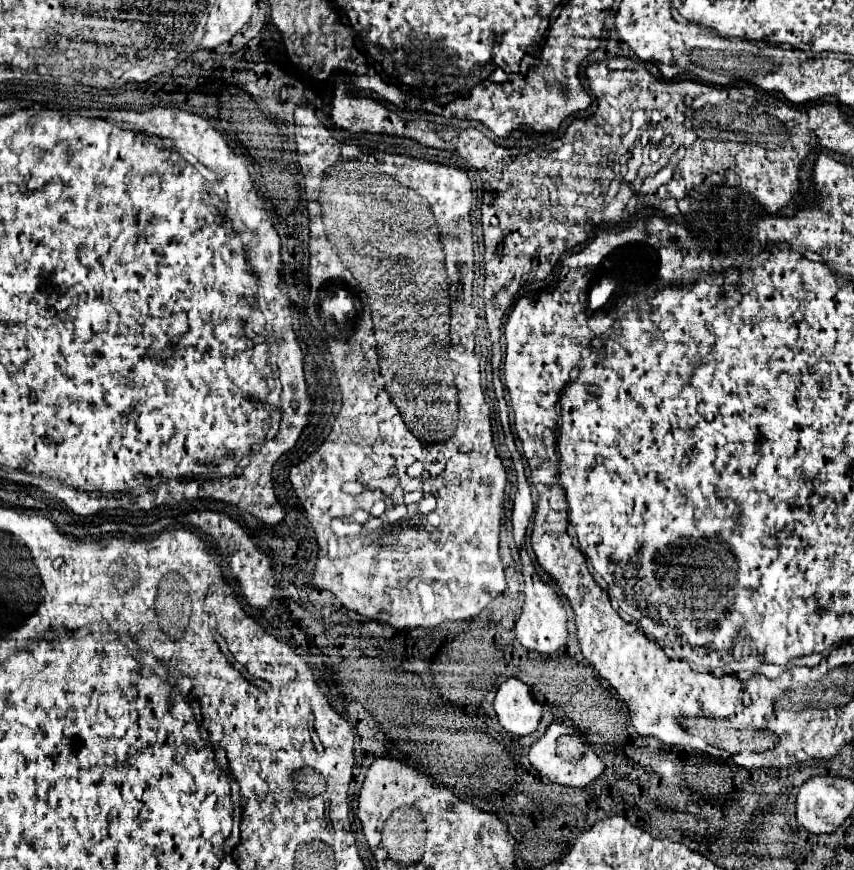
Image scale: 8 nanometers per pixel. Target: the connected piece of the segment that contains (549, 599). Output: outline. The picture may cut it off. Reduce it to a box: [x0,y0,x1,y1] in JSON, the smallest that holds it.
[515,566,567,654]

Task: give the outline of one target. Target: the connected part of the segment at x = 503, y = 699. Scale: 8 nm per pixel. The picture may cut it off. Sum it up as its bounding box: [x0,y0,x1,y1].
[495,678,543,736]

